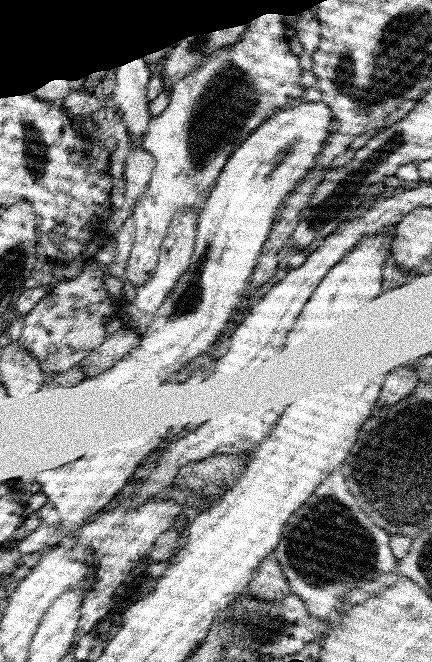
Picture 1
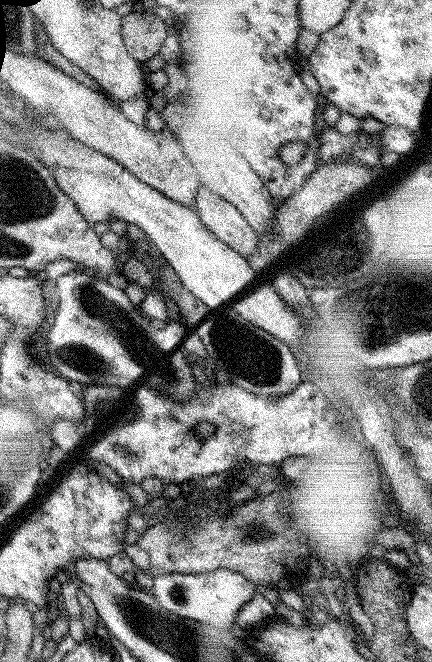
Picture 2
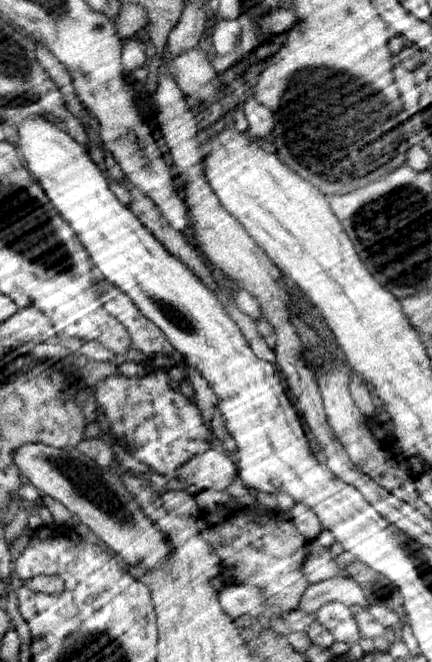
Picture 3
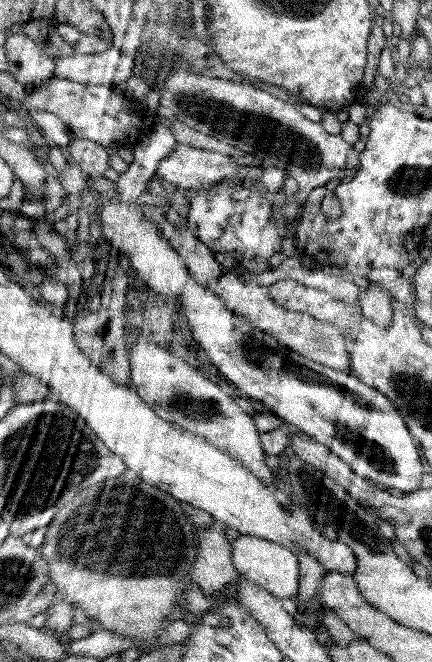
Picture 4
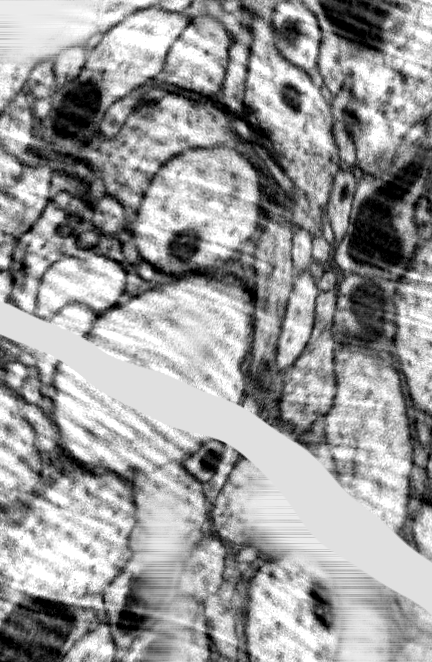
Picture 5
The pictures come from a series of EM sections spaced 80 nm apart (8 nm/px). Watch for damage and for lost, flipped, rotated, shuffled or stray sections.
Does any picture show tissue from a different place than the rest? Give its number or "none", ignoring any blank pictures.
5

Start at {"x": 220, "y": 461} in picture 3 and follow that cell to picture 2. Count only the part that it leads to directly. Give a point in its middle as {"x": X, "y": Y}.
{"x": 213, "y": 596}

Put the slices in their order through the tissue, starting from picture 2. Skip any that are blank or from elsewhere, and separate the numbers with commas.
2, 4, 1, 3

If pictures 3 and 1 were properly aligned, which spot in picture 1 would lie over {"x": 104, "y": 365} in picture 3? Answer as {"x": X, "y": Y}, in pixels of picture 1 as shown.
{"x": 116, "y": 261}

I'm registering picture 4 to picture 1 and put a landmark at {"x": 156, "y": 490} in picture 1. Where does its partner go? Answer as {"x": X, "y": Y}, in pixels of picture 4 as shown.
{"x": 96, "y": 283}

